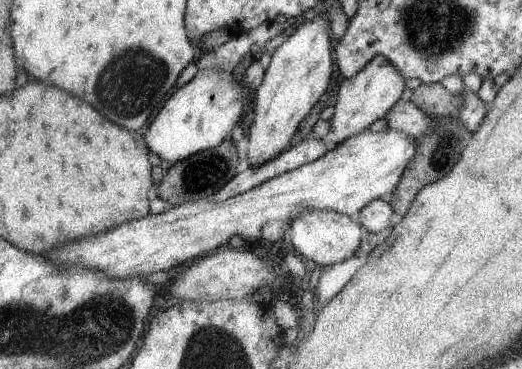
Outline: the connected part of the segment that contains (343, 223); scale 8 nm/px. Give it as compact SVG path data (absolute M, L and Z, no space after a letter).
M310 210L294 218L290 226L289 238L297 254L324 268L332 267L350 258L355 258L360 250L360 240L364 232L350 216L335 211Z

